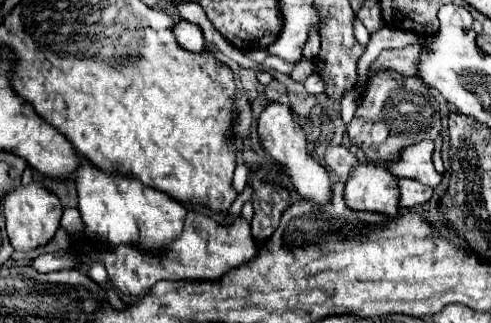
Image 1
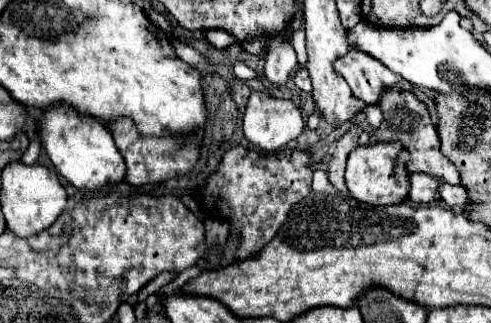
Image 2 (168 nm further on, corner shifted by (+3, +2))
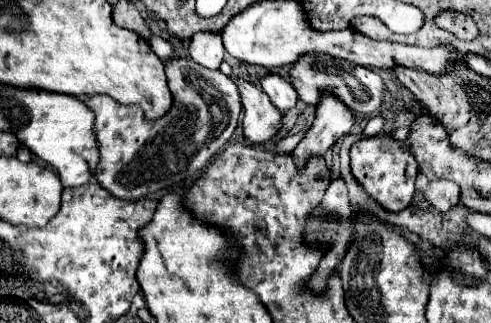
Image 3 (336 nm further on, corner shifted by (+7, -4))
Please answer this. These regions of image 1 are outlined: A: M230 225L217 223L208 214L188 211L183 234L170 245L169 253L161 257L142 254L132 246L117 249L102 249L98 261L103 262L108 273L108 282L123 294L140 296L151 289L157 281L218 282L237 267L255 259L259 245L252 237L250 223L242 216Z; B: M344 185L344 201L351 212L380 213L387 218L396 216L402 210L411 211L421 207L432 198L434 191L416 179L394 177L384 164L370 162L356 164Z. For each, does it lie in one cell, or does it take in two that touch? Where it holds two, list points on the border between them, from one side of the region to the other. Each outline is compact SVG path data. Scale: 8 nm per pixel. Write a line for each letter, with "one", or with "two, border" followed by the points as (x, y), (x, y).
A: one
B: two, border (398, 178), (397, 186), (401, 210)

